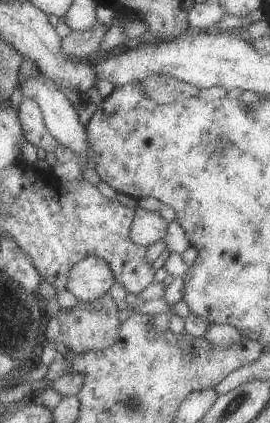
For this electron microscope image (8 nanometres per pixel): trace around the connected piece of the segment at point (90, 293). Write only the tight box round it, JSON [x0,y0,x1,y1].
[66,255,116,302]

